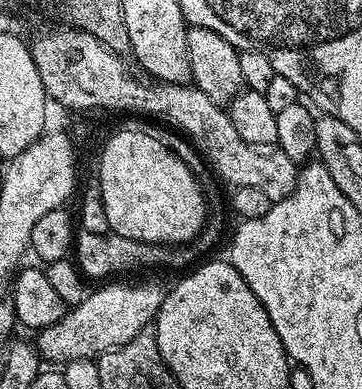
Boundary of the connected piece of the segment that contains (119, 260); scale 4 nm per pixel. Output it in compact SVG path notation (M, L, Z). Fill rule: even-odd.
M183 140L180 146L177 146L177 153L179 159L184 162L189 168L189 172L195 174L195 178L199 181L199 186L203 190L203 193L207 199L207 205L210 210L209 217L199 232L199 237L186 243L186 244L160 244L157 242L142 242L141 240L129 240L129 236L117 236L113 233L98 234L97 232L87 232L83 229L78 231L75 239L75 245L73 247L74 257L77 259L77 265L84 275L88 279L94 280L94 278L103 278L99 280L107 280L112 276L139 276L142 270L179 270L182 271L184 268L191 268L196 265L204 256L207 254L219 241L223 238L223 213L228 213L229 206L225 201L225 190L221 185L220 179L217 177L214 170L211 169L206 157L200 154L195 143L190 140Z

